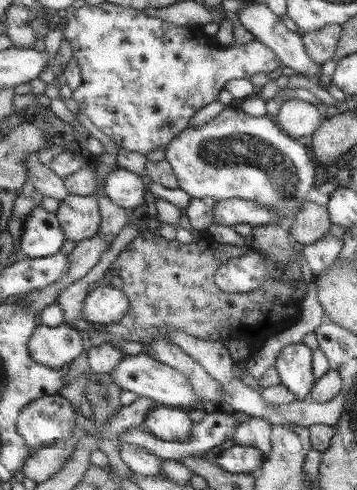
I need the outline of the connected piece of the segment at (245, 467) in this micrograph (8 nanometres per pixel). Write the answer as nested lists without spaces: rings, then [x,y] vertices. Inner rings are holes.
[[[235,444],[222,452],[216,463],[230,473],[260,474],[267,460],[268,455],[256,446]]]

